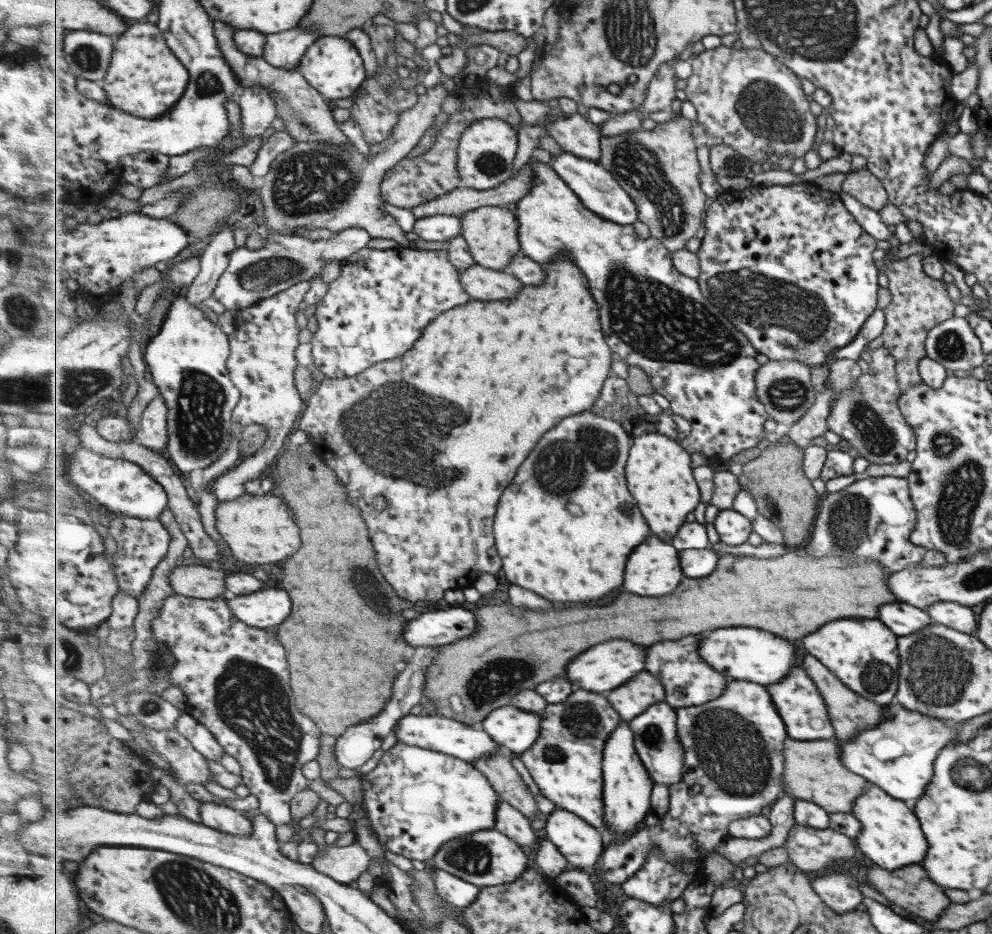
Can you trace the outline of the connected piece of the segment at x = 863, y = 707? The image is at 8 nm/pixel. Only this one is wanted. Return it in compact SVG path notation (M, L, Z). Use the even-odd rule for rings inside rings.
M805 654L803 658L803 668L809 672L809 676L813 676L813 680L817 680L817 688L821 688L821 696L825 696L824 704L829 706L827 713L832 720L833 729L835 730L835 738L841 741L855 739L861 732L868 731L869 728L875 728L881 720L881 716L889 716L882 708L884 705L877 704L875 701L869 700L867 697L859 696L855 692L851 692L849 688L845 688L825 666L821 666L811 654Z

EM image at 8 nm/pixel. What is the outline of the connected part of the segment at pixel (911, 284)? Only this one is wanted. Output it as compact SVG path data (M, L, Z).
M913 254L901 260L885 263L884 274L888 280L891 300L883 308L884 327L875 340L878 352L892 356L894 375L899 387L899 396L905 390L922 382L918 375L917 363L925 356L923 347L926 332L936 324L953 315L954 302L949 298L945 284L941 280L932 279L922 269L923 257Z

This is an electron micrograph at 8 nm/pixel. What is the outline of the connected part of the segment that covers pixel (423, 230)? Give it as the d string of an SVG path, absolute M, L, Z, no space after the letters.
M438 214L416 219L413 231L424 241L449 244L462 234L462 224L458 216Z

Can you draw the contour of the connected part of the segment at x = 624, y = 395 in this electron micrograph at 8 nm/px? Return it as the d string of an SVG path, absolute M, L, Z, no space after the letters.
M611 374L605 380L604 390L594 404L593 412L621 422L634 438L658 432L674 439L682 437L670 415L654 416L640 405L640 394L633 392L628 380Z

